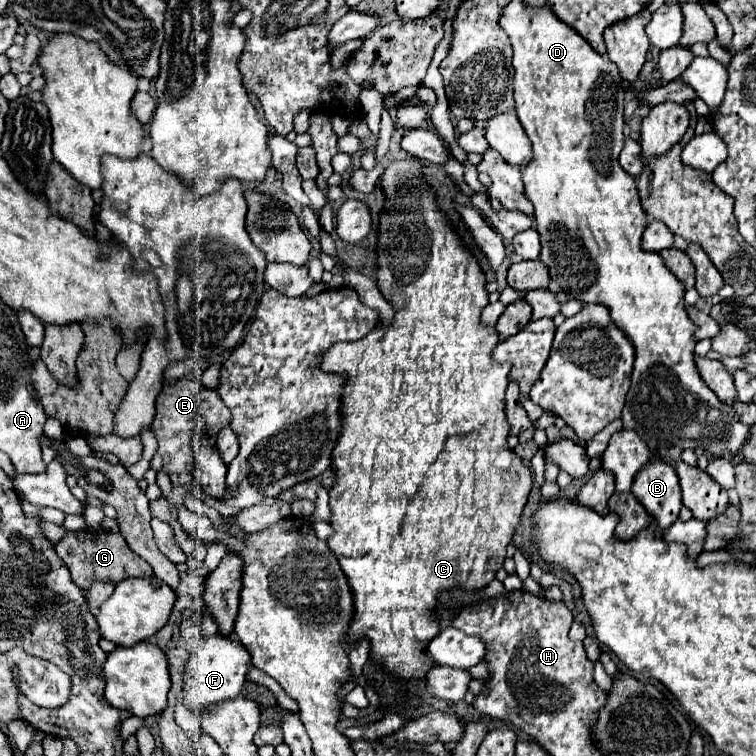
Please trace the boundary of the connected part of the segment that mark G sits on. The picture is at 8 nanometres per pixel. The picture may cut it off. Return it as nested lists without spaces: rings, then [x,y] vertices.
[[[67,532],[67,536],[59,544],[55,544],[55,552],[67,564],[67,568],[71,570],[73,582],[79,588],[85,588],[85,590],[97,578],[109,580],[109,582],[119,582],[119,580],[125,580],[129,576],[139,576],[139,578],[153,576],[151,566],[127,546],[127,542],[123,540],[123,536],[119,532],[117,534],[103,532],[103,534],[97,534],[97,536],[83,538],[83,540],[77,540],[77,532]]]

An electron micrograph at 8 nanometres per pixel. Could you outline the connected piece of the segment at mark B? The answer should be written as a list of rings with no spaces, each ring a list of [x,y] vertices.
[[[651,458],[651,462],[647,462],[647,466],[635,476],[631,492],[655,518],[661,530],[677,520],[683,504],[679,478],[671,464],[661,458]]]

